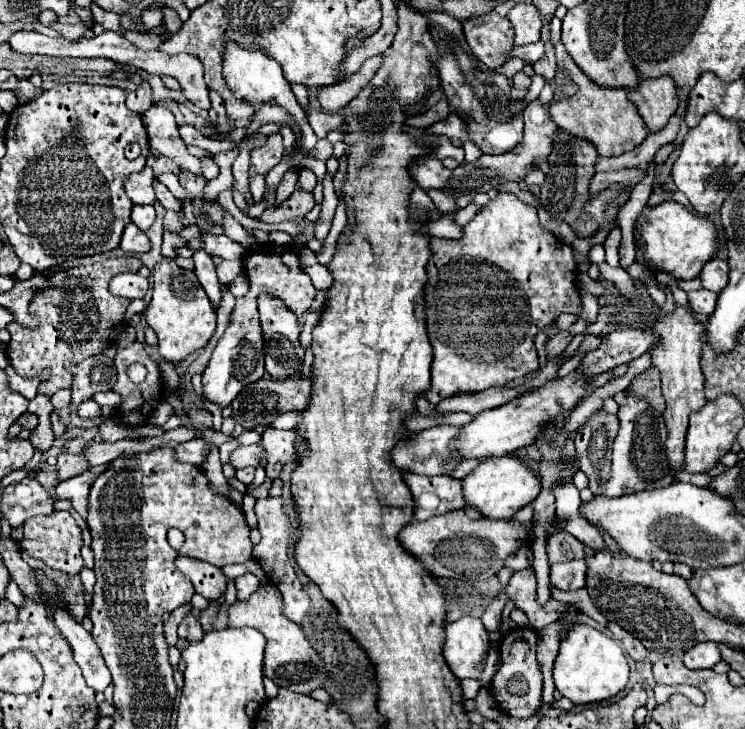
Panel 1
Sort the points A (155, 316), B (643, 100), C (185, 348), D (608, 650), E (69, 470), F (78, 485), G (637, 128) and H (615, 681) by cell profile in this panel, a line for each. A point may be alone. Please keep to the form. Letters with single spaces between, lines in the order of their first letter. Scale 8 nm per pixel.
A C
B
D H
E
F
G

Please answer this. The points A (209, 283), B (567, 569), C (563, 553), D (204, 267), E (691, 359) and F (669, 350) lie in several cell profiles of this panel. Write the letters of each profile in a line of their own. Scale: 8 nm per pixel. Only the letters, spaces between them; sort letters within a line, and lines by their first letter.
A D
B
C
E F

